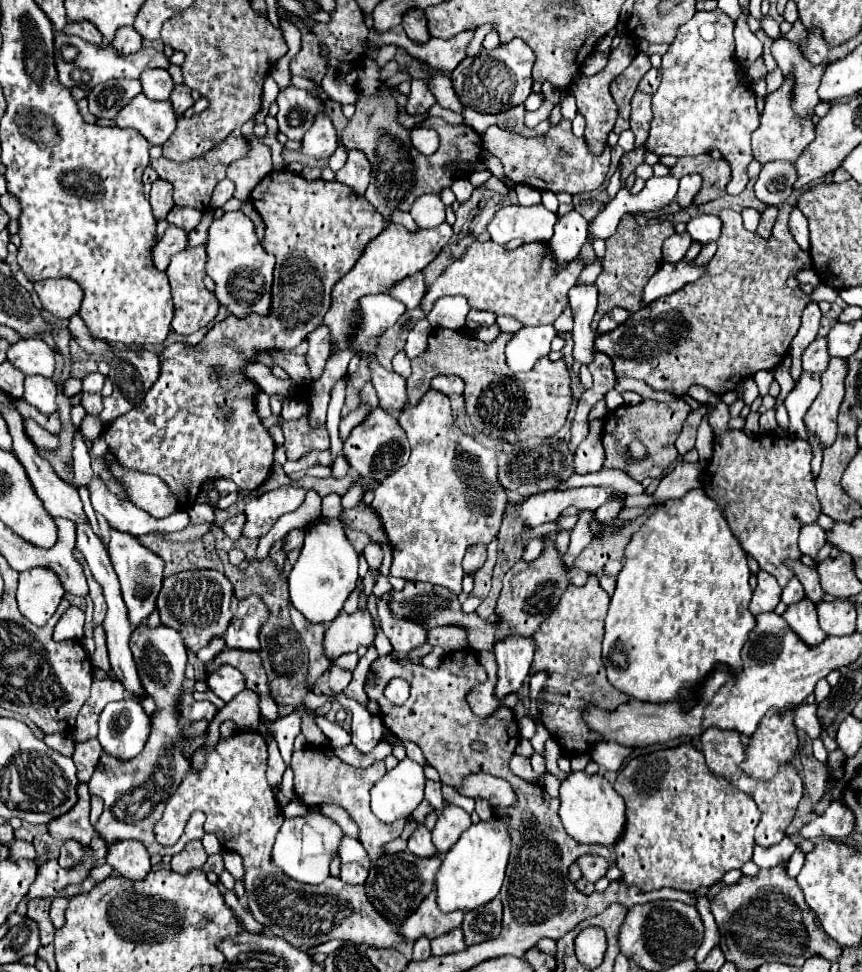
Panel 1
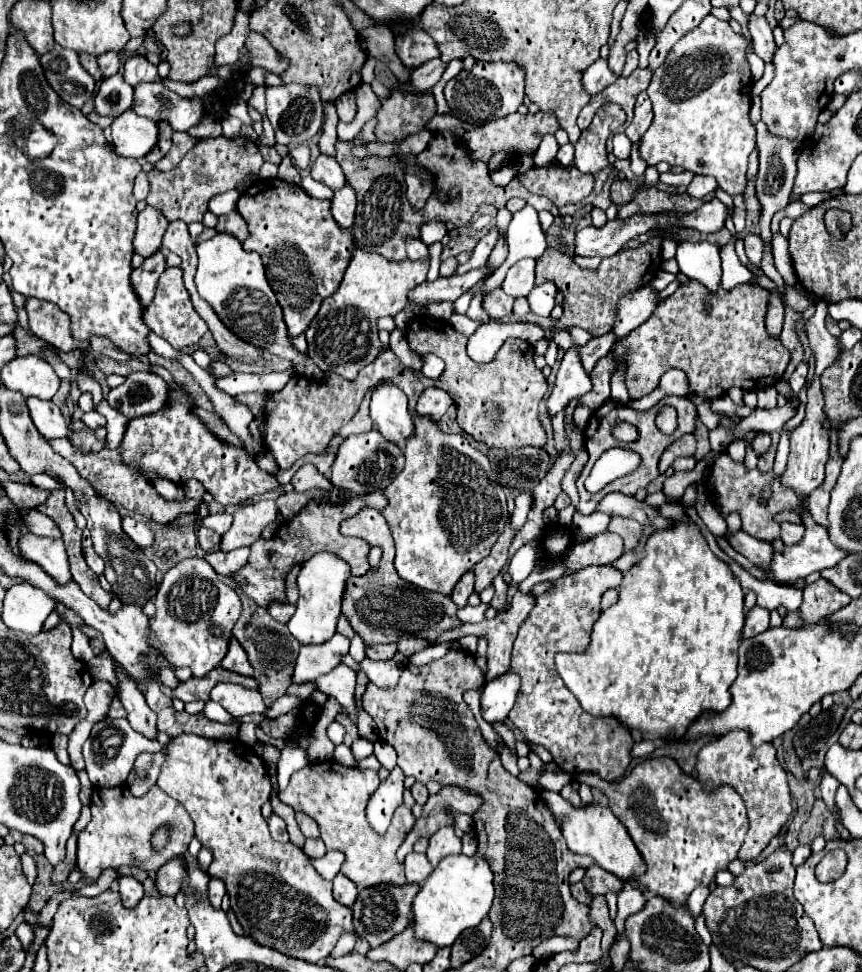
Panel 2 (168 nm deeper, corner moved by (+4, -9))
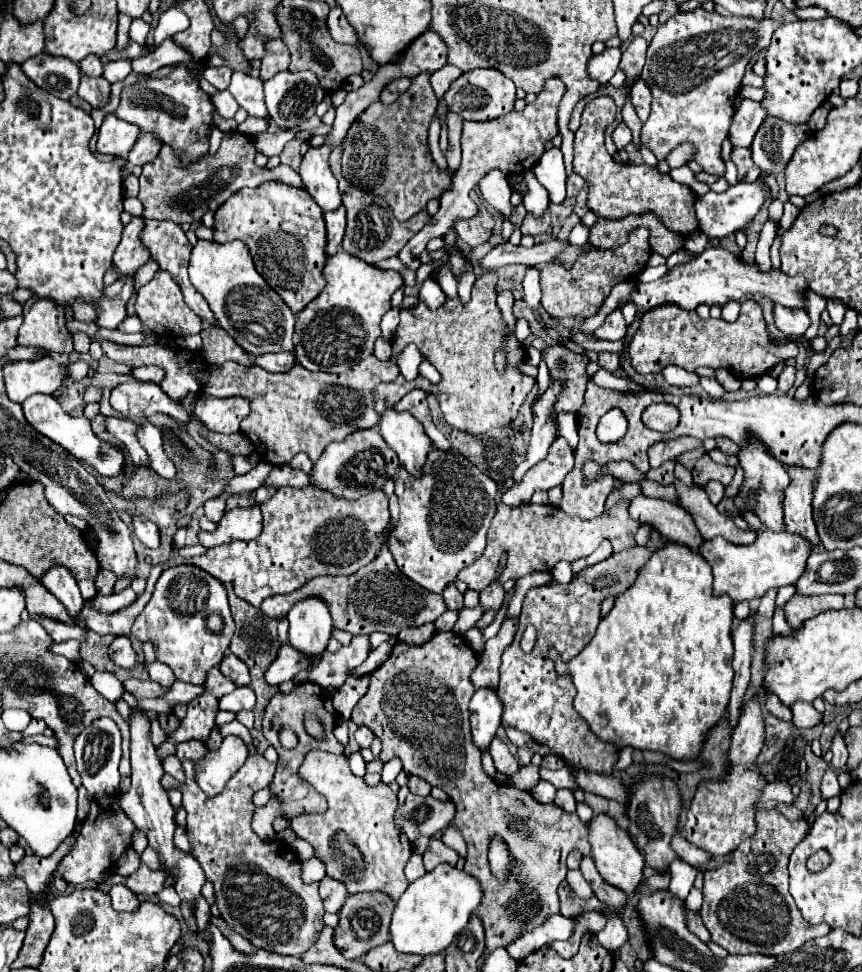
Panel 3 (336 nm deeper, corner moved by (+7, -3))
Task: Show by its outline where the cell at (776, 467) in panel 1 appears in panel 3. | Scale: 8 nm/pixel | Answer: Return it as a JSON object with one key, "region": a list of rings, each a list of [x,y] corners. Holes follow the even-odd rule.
{"region":[[[702,456],[694,468],[692,468],[692,480],[696,486],[706,486],[710,480],[718,480],[724,486],[728,486],[734,478],[734,468],[730,466],[720,466],[710,460],[710,456]]]}

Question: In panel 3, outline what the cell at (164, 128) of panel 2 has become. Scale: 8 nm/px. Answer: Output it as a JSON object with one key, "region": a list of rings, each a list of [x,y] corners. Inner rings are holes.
{"region":[[[140,134],[140,138],[136,140],[136,144],[132,146],[132,150],[128,154],[128,164],[144,166],[158,156],[160,148],[162,148],[160,142],[156,142],[156,138],[152,138],[152,134]]]}

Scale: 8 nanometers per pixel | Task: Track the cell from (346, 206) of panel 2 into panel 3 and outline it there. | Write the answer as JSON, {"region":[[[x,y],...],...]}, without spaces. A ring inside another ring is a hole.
{"region":[[[344,208],[334,210],[332,214],[326,214],[326,232],[328,232],[328,244],[326,244],[326,254],[334,256],[340,246],[342,246],[342,238],[344,238],[344,228],[346,228],[346,214]]]}

